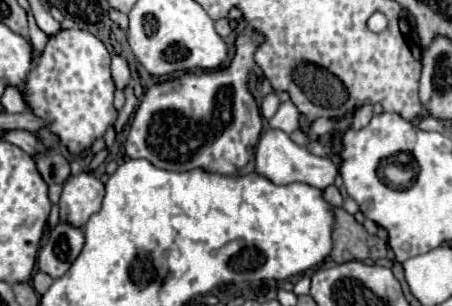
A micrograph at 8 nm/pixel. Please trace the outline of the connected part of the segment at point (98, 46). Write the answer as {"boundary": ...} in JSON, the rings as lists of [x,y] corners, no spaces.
{"boundary":[[[61,29],[57,35],[49,37],[49,43],[43,51],[43,55],[39,57],[39,65],[35,69],[31,69],[29,79],[27,79],[27,93],[29,97],[25,97],[29,109],[37,115],[49,121],[49,131],[53,131],[55,135],[59,135],[61,143],[71,151],[71,153],[81,153],[87,147],[91,147],[91,143],[97,137],[103,137],[103,133],[107,131],[107,127],[111,123],[115,123],[117,119],[117,111],[113,107],[113,91],[115,91],[115,83],[109,71],[109,63],[111,63],[111,55],[105,49],[105,45],[95,39],[95,35],[91,35],[89,31],[83,29]]]}

